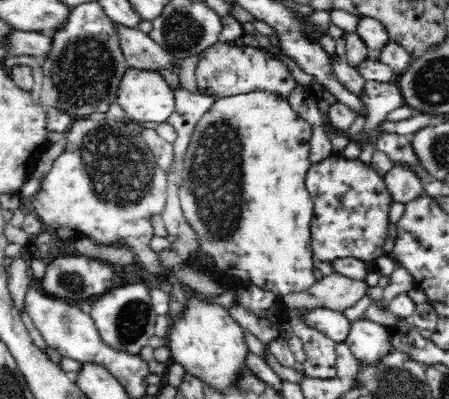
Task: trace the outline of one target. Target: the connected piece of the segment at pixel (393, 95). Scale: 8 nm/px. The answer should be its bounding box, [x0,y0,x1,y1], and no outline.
[351,81,404,139]

